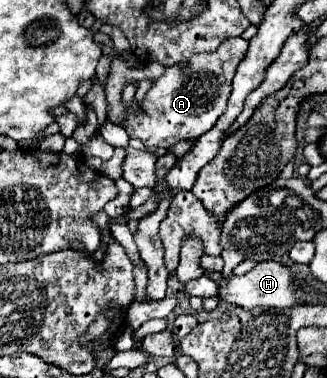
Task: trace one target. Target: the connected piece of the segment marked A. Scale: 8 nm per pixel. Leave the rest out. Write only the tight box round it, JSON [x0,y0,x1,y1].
[123,38,249,150]

